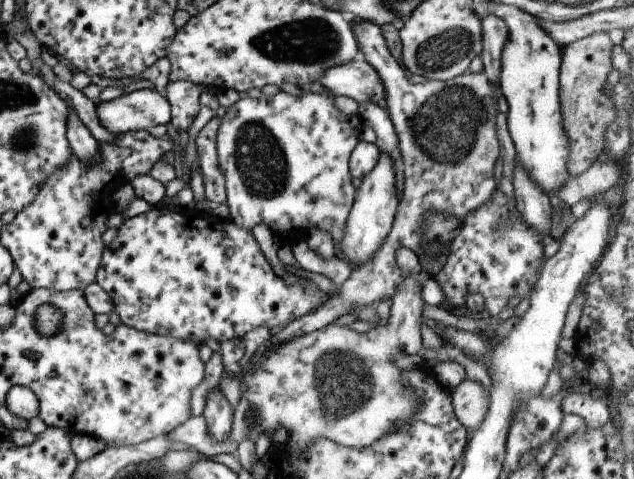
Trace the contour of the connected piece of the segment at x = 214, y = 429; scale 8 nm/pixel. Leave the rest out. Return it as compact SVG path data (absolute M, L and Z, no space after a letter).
M218 386L210 389L206 394L206 401L201 415L206 422L206 427L208 427L206 429L208 435L214 441L226 442L233 419L233 410Z

